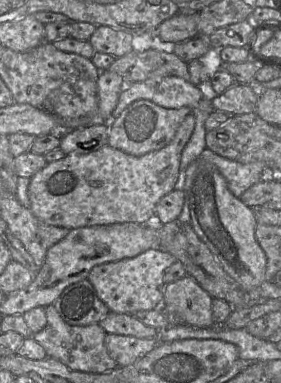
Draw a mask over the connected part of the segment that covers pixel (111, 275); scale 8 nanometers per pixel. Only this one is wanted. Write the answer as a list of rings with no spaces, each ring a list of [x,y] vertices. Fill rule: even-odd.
[[[149,249],[132,258],[97,265],[87,279],[110,311],[134,316],[139,311],[159,309],[163,304],[164,274],[176,260],[174,255],[165,250]]]

